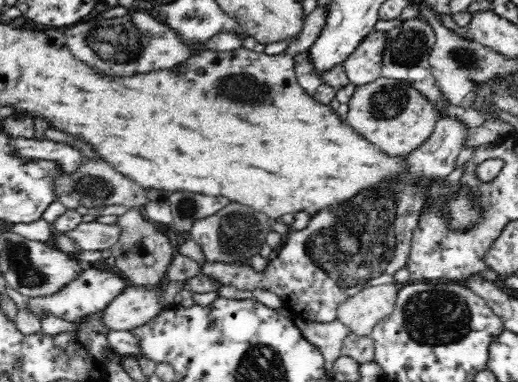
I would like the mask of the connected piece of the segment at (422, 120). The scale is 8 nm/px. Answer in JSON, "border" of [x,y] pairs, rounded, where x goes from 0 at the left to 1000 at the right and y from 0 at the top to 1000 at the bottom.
{"border":[[[737,199],[714,220],[689,225],[681,236],[681,251],[672,270],[670,325],[737,408],[780,411],[828,361],[828,351],[847,312],[844,304],[846,293],[830,264],[795,230],[790,215]]]}

